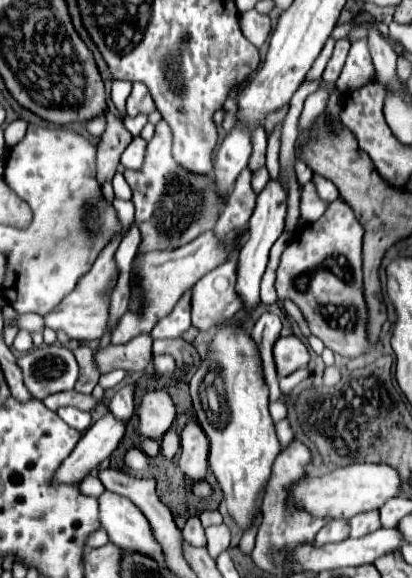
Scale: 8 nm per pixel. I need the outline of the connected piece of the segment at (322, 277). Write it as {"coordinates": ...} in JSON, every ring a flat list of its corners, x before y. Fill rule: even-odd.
{"coordinates":[[334,200,328,204,328,210,320,220,302,226,290,240,288,248,284,250,280,258,278,278,276,278,276,292,278,298,290,298,294,304,302,310,304,320,310,326,310,332,318,336,326,348,330,348,334,354,356,358,368,352,368,306,364,300,364,288,362,288,362,234,364,228,356,220,354,212,346,206,344,200]]}

